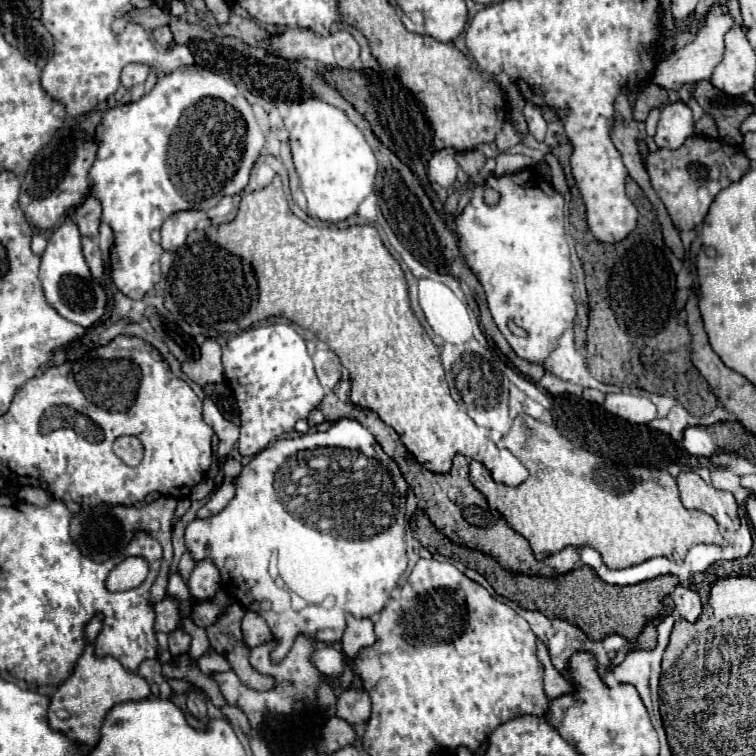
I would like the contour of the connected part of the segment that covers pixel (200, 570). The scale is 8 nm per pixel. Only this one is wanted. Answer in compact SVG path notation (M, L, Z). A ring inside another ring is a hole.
M202 560L200 564L196 564L194 572L188 578L188 590L190 596L194 600L206 600L211 598L221 589L221 577L216 570L216 566L212 564L212 560Z

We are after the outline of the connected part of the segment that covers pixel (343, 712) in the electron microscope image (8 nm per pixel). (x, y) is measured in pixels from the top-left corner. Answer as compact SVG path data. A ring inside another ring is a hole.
M344 690L336 704L336 716L348 724L362 724L370 716L370 698L364 690Z

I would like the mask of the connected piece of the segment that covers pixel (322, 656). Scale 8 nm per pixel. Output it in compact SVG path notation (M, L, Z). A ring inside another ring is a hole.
M320 646L312 656L310 656L312 666L324 674L324 676L332 676L332 674L340 674L342 668L346 666L346 658L342 652L334 650L332 646Z

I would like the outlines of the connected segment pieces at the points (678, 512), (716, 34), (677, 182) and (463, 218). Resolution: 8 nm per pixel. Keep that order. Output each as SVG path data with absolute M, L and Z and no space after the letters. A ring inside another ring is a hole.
M520 414L520 416L514 418L512 430L510 430L508 434L502 436L502 440L498 442L498 446L510 450L510 452L528 468L528 472L530 472L528 478L526 478L520 486L516 486L516 488L510 488L510 486L506 486L506 484L496 484L496 482L492 480L490 472L486 470L486 467L480 462L472 460L472 462L470 462L470 482L486 496L488 504L490 504L492 508L496 508L496 510L506 518L508 526L512 526L516 532L520 532L520 534L530 542L536 560L544 560L544 558L548 558L548 556L552 556L552 554L564 550L566 546L576 546L576 548L580 548L580 546L592 546L594 550L598 550L598 552L602 554L604 564L606 564L608 568L618 570L618 568L624 568L624 566L634 566L636 562L644 562L644 558L654 558L654 556L666 556L666 558L672 558L676 564L682 564L684 558L686 558L686 554L688 554L688 550L690 550L692 546L696 546L696 544L726 546L726 540L722 538L722 534L720 534L720 530L718 530L718 524L716 524L716 520L714 520L710 514L700 512L700 510L688 510L688 508L682 506L676 480L674 480L666 470L620 468L620 466L616 466L616 464L612 464L612 462L608 462L608 460L604 460L604 458L600 458L600 456L596 456L596 454L590 454L588 450L582 450L582 448L576 448L576 446L568 446L568 440L566 440L554 426L548 426L548 424L540 422L540 420L534 420L534 418L530 418L528 414Z
M720 2L712 4L706 12L706 18L698 30L698 34L694 36L692 42L688 42L684 48L676 50L670 58L662 60L656 66L656 74L654 74L654 84L666 88L666 90L678 90L682 84L696 84L700 80L708 80L714 72L714 68L722 62L724 56L724 36L726 32L734 26L734 16L728 12L728 8Z
M690 136L680 148L662 148L646 158L646 170L650 174L652 186L668 208L668 214L678 230L692 230L700 226L716 194L732 182L738 182L742 174L748 172L748 164L750 162L740 148L702 136Z
M522 170L512 176L492 176L488 186L500 192L500 202L496 206L486 206L484 186L474 188L470 204L456 218L458 236L460 236L460 252L466 264L470 266L470 270L476 274L476 278L484 286L494 322L498 324L508 344L514 348L514 352L520 358L534 362L534 364L544 364L546 356L554 348L560 334L566 328L570 328L576 318L574 284L572 284L572 274L570 274L572 264L570 264L570 250L568 250L566 232L564 232L564 198L532 170ZM508 318L514 318L514 322L526 330L524 338L514 336L508 330L506 326Z

